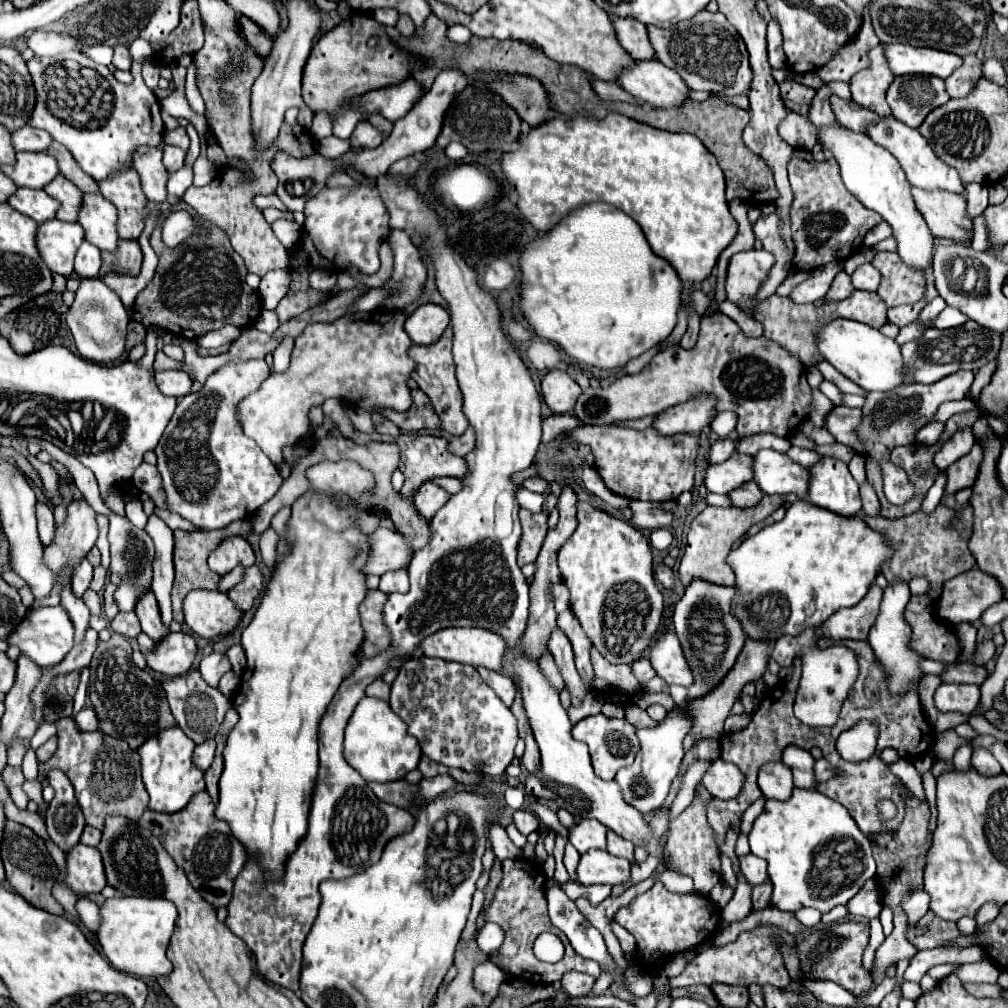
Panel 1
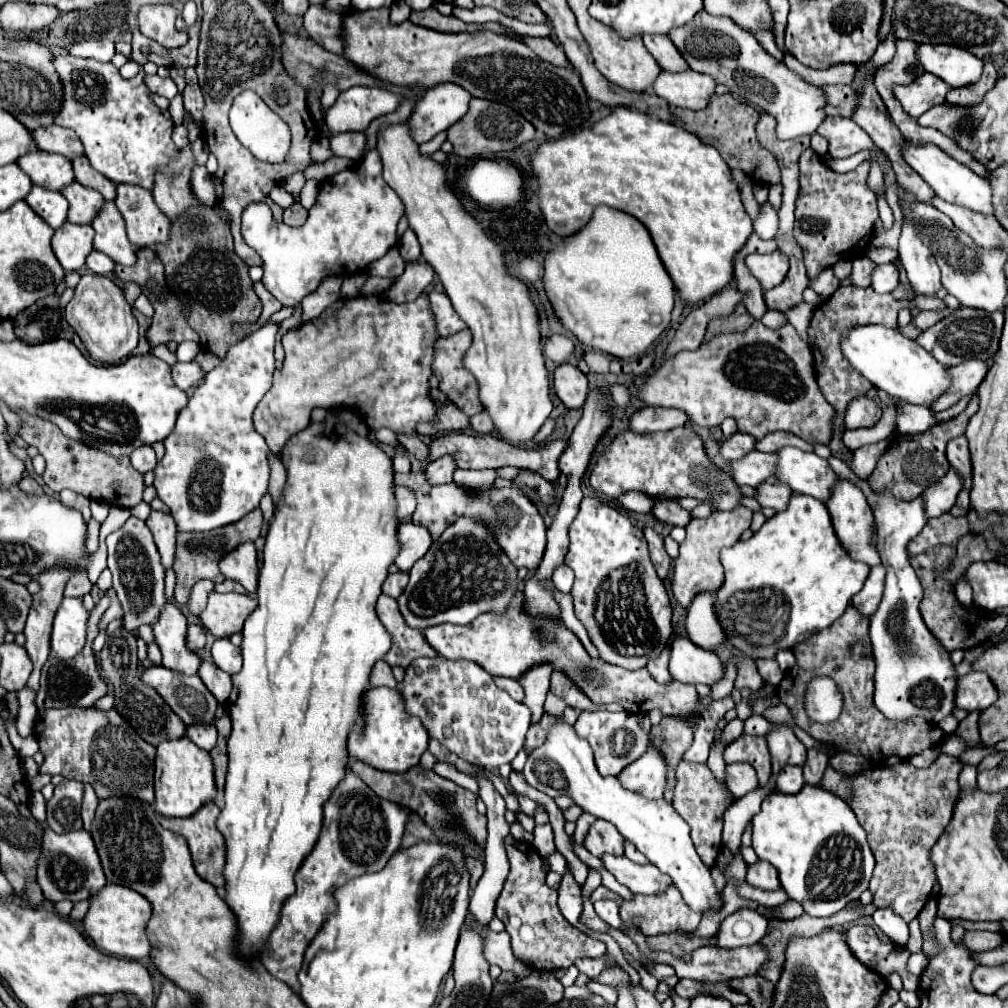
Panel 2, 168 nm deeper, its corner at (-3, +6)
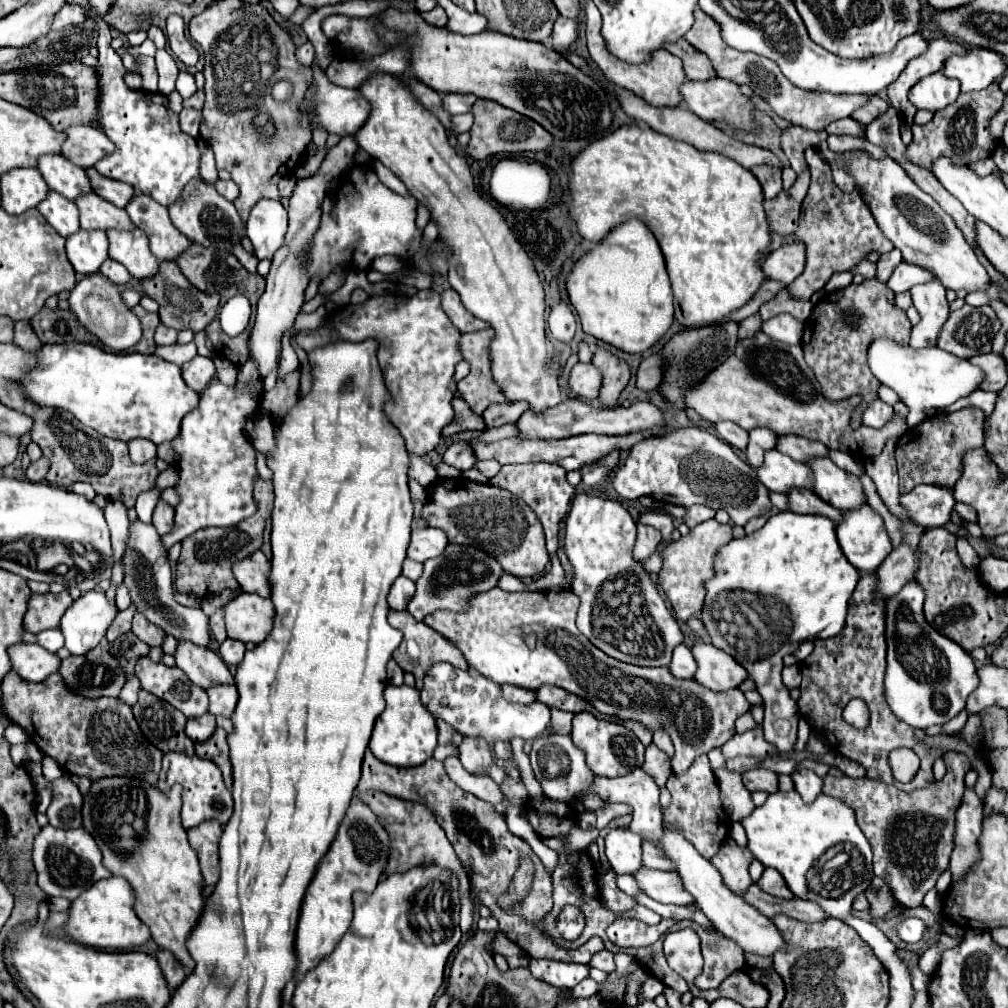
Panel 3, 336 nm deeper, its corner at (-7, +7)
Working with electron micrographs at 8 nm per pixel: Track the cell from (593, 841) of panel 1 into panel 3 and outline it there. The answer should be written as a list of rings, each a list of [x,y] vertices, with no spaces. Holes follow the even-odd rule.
[[[611,828],[605,836],[605,856],[617,874],[633,874],[641,868],[641,836],[629,828]]]

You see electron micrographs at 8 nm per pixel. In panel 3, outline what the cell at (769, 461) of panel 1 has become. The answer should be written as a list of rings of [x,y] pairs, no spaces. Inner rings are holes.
[[[807,458],[805,464],[813,474],[813,492],[837,510],[849,510],[865,502],[857,476],[841,470],[829,458]]]

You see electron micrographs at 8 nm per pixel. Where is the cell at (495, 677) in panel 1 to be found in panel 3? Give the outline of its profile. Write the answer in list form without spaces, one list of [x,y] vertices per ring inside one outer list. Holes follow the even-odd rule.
[[[503,684],[503,694],[509,702],[517,702],[517,704],[531,704],[537,700],[537,694],[535,690],[525,690],[525,688],[519,688],[519,686],[513,686],[513,684]]]

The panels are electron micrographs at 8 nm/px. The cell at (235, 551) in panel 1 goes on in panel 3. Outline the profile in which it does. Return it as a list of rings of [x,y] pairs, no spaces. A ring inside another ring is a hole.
[[[257,550],[253,556],[243,558],[233,564],[233,574],[243,588],[243,592],[253,592],[263,598],[269,598],[271,588],[267,582],[269,574],[269,560],[261,550]]]

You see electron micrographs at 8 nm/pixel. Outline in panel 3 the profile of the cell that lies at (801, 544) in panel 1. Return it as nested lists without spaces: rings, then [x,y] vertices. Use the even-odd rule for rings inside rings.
[[[779,512],[767,520],[767,524],[747,534],[745,538],[735,538],[725,544],[717,552],[715,562],[715,578],[705,582],[707,598],[701,612],[701,620],[711,636],[711,644],[731,654],[755,680],[757,692],[763,698],[765,706],[765,740],[777,748],[779,754],[789,754],[795,750],[797,742],[797,720],[799,710],[795,700],[791,700],[789,690],[781,682],[783,656],[793,653],[801,642],[815,638],[835,636],[845,626],[847,618],[847,602],[859,582],[859,570],[849,564],[843,556],[837,536],[835,524],[819,514],[795,514],[795,512]],[[779,724],[789,724],[787,732],[781,732]]]

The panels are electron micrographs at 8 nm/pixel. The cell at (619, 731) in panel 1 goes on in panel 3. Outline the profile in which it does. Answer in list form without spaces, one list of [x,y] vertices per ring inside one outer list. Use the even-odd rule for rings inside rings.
[[[579,712],[573,718],[571,738],[573,738],[575,746],[579,746],[585,752],[587,764],[597,776],[605,776],[605,778],[623,776],[623,774],[631,772],[635,766],[643,764],[645,746],[633,736],[633,732],[629,728],[625,728],[619,722],[611,722],[605,718],[597,720],[591,712]]]

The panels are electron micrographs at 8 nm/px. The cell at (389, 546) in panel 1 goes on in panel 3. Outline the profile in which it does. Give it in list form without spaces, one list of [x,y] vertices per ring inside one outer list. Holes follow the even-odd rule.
[[[413,528],[411,544],[407,550],[407,556],[415,562],[425,562],[429,558],[435,558],[441,554],[447,546],[447,536],[439,528]]]

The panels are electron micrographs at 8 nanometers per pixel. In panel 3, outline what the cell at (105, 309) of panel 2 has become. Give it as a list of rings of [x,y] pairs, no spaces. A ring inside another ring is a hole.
[[[91,274],[91,276],[83,276],[75,288],[71,290],[69,296],[69,306],[73,310],[73,314],[77,316],[77,320],[93,334],[97,336],[111,352],[125,352],[129,348],[133,348],[143,332],[141,332],[141,322],[139,318],[131,312],[131,308],[123,302],[121,292],[117,288],[117,284],[109,282],[105,276],[101,274]]]

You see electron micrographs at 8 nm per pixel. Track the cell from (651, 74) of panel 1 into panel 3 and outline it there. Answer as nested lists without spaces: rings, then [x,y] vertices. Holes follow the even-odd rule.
[[[711,78],[711,80],[703,80],[703,82],[693,82],[687,80],[681,84],[681,96],[685,102],[685,108],[691,110],[693,114],[697,114],[701,120],[727,120],[735,130],[755,130],[755,122],[751,118],[751,110],[755,108],[751,98],[743,96],[739,92],[739,86],[733,84],[731,80],[725,78]]]

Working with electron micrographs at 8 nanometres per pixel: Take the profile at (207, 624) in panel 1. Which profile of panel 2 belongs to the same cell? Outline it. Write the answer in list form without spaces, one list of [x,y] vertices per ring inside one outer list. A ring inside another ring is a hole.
[[[211,591],[209,603],[199,619],[213,637],[231,637],[233,633],[243,631],[243,623],[255,611],[255,607],[257,599],[249,595]]]

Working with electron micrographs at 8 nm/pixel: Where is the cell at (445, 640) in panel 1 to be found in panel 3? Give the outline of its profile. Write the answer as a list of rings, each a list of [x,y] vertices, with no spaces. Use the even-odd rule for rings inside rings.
[[[501,588],[477,594],[473,598],[471,608],[467,612],[447,612],[439,610],[429,614],[423,622],[439,632],[443,638],[451,640],[461,654],[465,656],[469,668],[477,670],[479,674],[491,678],[497,684],[515,684],[529,690],[537,690],[541,684],[555,684],[561,686],[587,702],[591,702],[601,714],[615,714],[619,718],[631,718],[645,724],[649,730],[663,726],[675,746],[675,770],[685,772],[693,760],[701,754],[707,754],[715,746],[723,746],[735,734],[735,720],[745,714],[751,704],[743,696],[741,690],[733,688],[727,692],[713,692],[699,686],[695,680],[677,680],[665,668],[641,668],[633,664],[619,662],[609,658],[605,652],[597,650],[579,630],[575,624],[579,608],[579,598],[571,592],[559,594],[541,594],[541,592],[505,592]]]

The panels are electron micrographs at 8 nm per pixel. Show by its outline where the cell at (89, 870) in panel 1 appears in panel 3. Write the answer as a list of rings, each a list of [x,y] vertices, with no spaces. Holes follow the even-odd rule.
[[[47,824],[45,828],[41,828],[39,836],[35,838],[33,862],[35,862],[37,876],[39,876],[39,886],[49,898],[61,896],[67,900],[75,900],[81,892],[85,892],[97,880],[111,876],[111,872],[103,868],[101,864],[99,846],[95,844],[93,836],[85,828],[59,830]]]

